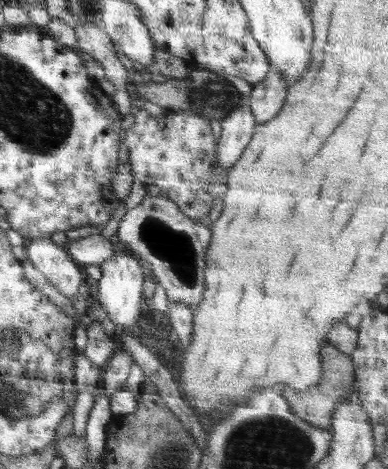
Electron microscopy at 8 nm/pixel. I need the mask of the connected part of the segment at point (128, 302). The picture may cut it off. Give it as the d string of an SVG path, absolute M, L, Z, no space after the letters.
M129 249L117 253L113 259L105 261L101 265L101 279L99 279L99 291L95 295L97 305L101 305L103 313L109 317L109 321L123 331L137 331L137 323L143 317L143 269L137 257L125 257Z

